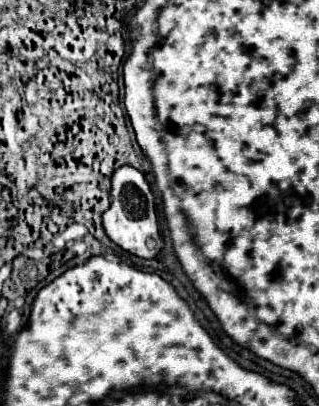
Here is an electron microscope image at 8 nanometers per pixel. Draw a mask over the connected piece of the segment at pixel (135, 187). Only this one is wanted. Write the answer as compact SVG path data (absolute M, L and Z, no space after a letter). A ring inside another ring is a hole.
M123 165L113 173L113 177L111 177L111 207L103 213L103 229L115 245L119 245L123 251L129 251L137 257L149 259L149 257L155 257L157 251L161 249L155 197L149 189L149 183L145 181L145 175L141 171L137 171L135 167ZM149 239L153 239L157 243L155 249L149 249L149 245L147 245Z

